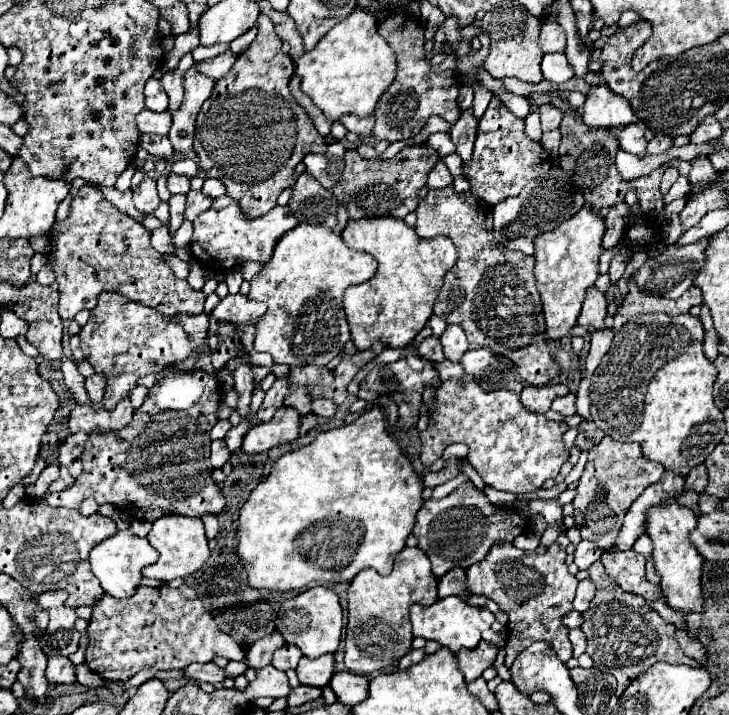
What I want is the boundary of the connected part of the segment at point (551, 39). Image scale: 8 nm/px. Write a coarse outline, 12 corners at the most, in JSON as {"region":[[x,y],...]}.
{"region":[[543,22],[543,52],[563,52],[565,32],[557,22]]}

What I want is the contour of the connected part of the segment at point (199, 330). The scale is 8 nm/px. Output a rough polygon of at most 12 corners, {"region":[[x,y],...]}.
{"region":[[181,314],[179,322],[191,342],[199,346],[207,332],[207,314]]}

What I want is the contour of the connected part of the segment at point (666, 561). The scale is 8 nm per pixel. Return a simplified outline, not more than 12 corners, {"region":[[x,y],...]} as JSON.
{"region":[[673,498],[647,508],[645,534],[667,604],[701,612],[697,516]]}

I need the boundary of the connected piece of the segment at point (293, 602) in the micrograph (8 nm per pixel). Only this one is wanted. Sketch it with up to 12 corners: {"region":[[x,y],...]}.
{"region":[[325,586],[285,600],[277,632],[303,656],[333,654],[339,598]]}

